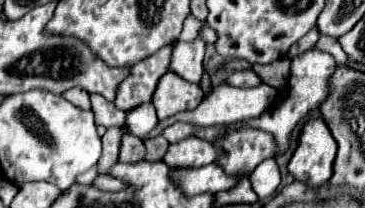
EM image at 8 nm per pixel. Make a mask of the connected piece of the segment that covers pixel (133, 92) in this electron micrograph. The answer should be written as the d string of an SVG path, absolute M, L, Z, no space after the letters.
M174 43L164 45L152 57L146 57L144 61L140 61L140 65L134 65L128 77L118 85L114 105L122 111L130 111L142 103L148 103L152 99L158 79L170 67L172 51L174 51Z

